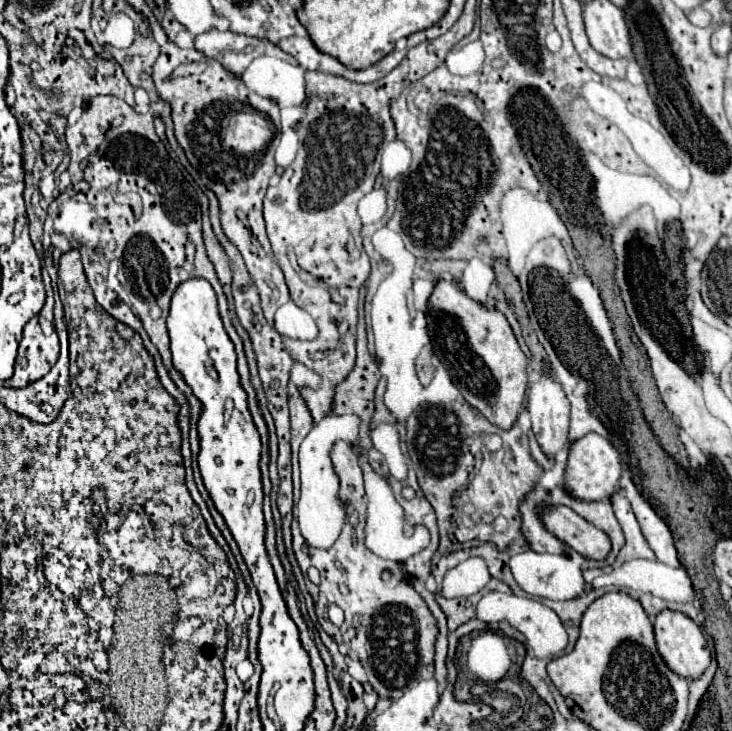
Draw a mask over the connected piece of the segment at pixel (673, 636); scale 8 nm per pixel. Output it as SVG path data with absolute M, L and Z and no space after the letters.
M670 609L660 611L654 619L654 635L656 635L656 645L658 645L660 655L664 657L666 665L674 673L678 673L686 679L692 679L692 677L698 677L704 673L704 669L710 663L710 649L708 649L708 643L702 635L700 627L688 615L680 613L680 611L670 611Z

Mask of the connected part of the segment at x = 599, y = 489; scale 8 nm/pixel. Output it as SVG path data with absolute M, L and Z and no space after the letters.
M588 433L582 439L572 443L570 455L566 461L564 479L566 479L566 485L570 487L570 493L576 499L600 501L600 499L610 497L616 491L616 483L620 479L620 473L622 473L622 467L620 467L618 451L604 437L600 437L596 433Z

